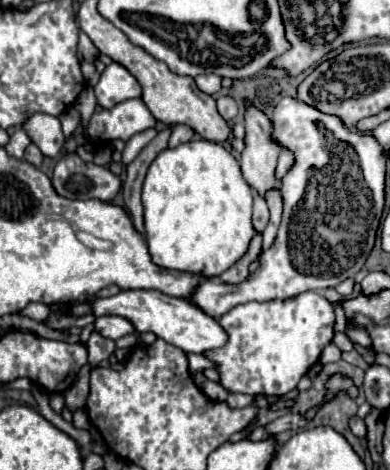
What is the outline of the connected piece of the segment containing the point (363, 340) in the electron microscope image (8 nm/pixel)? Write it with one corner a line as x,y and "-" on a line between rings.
347,329
347,336
350,338
352,343
357,343
363,347
371,347
371,338
368,333
360,329

